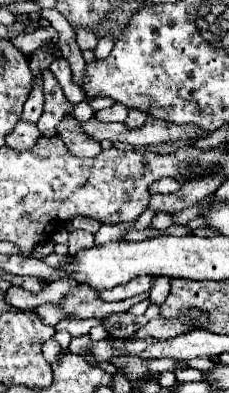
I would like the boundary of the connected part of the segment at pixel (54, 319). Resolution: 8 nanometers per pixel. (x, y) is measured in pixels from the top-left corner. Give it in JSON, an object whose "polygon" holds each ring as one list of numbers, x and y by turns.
{"polygon":[[38,307,38,315,44,325,54,327,58,323,58,311,54,307]]}

